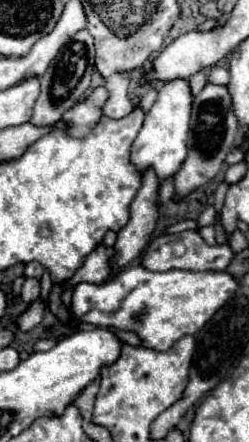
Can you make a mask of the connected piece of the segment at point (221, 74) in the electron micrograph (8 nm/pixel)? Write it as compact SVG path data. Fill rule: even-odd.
M214 65L212 69L208 69L208 81L210 83L216 83L216 85L226 85L230 79L228 75L228 69L220 67L220 65Z

